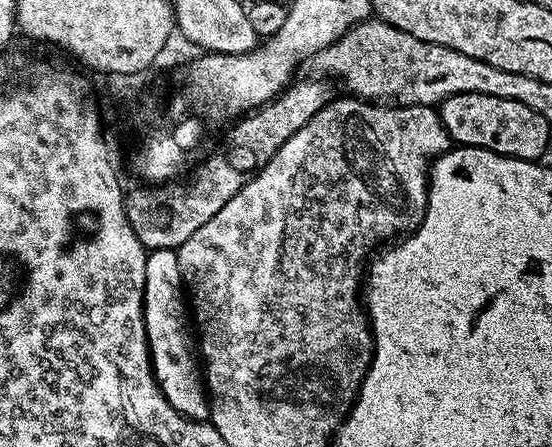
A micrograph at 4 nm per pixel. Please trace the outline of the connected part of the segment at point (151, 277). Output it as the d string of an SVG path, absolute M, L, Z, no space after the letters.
M172 248L167 250L152 249L146 255L147 278L143 290L143 306L145 307L145 333L149 339L149 355L153 361L153 377L161 387L161 393L190 420L209 420L209 397L207 385L203 379L202 369L199 367L199 348L195 343L194 333L191 331L191 316L187 311L187 293L181 283L179 258Z

